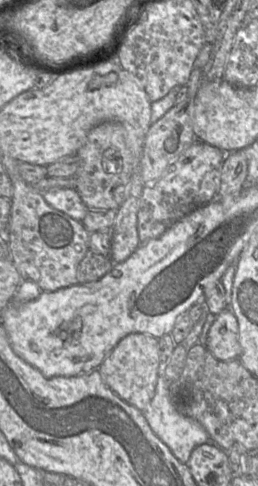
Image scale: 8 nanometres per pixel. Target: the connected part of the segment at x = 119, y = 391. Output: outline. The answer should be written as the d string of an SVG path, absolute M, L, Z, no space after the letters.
M132 333L113 348L100 365L99 372L116 395L143 412L155 395L159 365L159 340L147 334Z

